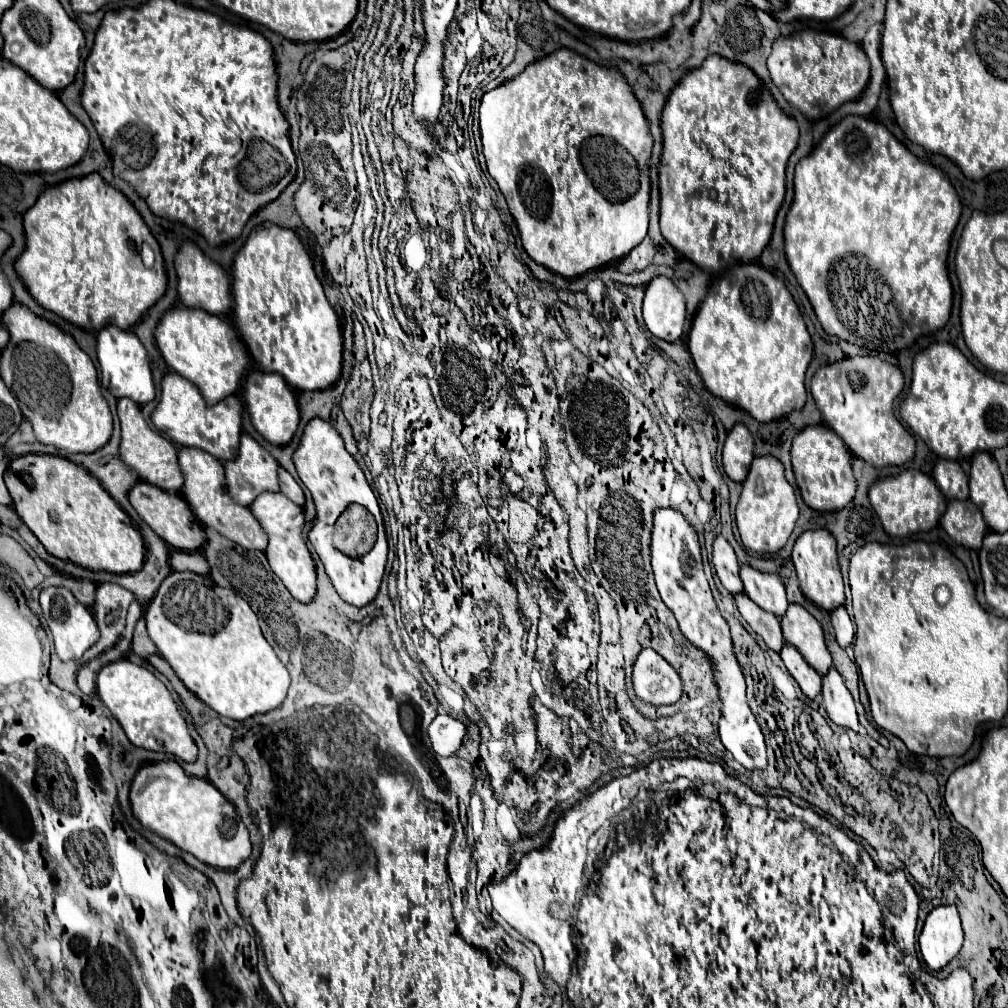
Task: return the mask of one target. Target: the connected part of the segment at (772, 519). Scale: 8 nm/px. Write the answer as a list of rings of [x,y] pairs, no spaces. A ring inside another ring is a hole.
[[[775,456],[755,458],[743,482],[743,492],[735,510],[735,520],[737,520],[743,546],[757,554],[779,552],[785,546],[787,538],[791,536],[797,516],[799,516],[797,498],[795,498],[793,486],[785,480],[783,464]]]

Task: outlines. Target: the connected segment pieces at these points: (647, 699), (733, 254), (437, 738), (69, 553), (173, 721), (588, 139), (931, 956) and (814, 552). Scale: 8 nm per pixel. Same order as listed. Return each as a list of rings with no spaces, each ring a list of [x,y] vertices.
[[[645,648],[633,666],[633,688],[645,704],[675,704],[681,698],[681,678],[655,650]]]
[[[709,56],[701,64],[701,68],[687,72],[679,80],[677,88],[673,88],[673,92],[669,94],[669,100],[665,102],[665,108],[661,112],[661,128],[663,128],[663,150],[661,150],[661,164],[659,164],[659,192],[661,192],[661,234],[665,236],[665,240],[679,254],[683,254],[687,260],[695,262],[699,268],[703,268],[707,272],[725,272],[731,266],[749,264],[751,260],[759,258],[763,248],[771,240],[775,216],[777,216],[777,210],[785,196],[785,166],[787,166],[787,160],[789,160],[791,152],[795,150],[797,138],[799,138],[795,120],[789,118],[779,108],[779,104],[775,102],[771,92],[761,84],[759,76],[749,66],[725,60],[721,56]]]
[[[437,714],[429,726],[431,744],[439,756],[453,756],[459,750],[463,736],[465,726],[449,714]]]
[[[25,454],[11,460],[5,472],[5,484],[13,498],[13,508],[49,554],[61,560],[71,560],[73,564],[89,570],[105,570],[115,574],[137,572],[143,566],[145,542],[141,532],[131,524],[131,518],[119,508],[119,504],[107,496],[101,482],[75,462],[49,454]]]
[[[127,658],[107,664],[97,676],[97,694],[135,746],[167,752],[185,762],[193,762],[197,758],[197,746],[189,736],[185,718],[179,714],[169,690],[147,668],[137,666]]]
[[[559,48],[557,52],[551,52],[549,56],[529,64],[529,68],[525,68],[513,80],[497,86],[495,90],[485,92],[481,98],[479,114],[481,114],[481,140],[483,140],[487,170],[493,176],[493,180],[499,184],[499,190],[503,192],[503,196],[509,204],[509,210],[517,222],[525,252],[537,264],[543,264],[551,272],[561,274],[565,278],[577,278],[589,270],[597,270],[601,266],[607,266],[607,264],[623,258],[637,244],[641,244],[641,240],[647,236],[647,228],[649,228],[649,156],[651,156],[651,148],[653,148],[653,138],[651,138],[645,114],[641,110],[641,104],[633,96],[629,84],[625,82],[625,78],[621,76],[619,70],[603,68],[569,48]]]
[[[937,906],[929,912],[919,936],[919,950],[931,970],[943,970],[963,948],[963,926],[955,906]]]
[[[807,530],[807,532],[803,532],[793,546],[791,560],[795,564],[801,590],[813,604],[817,604],[823,610],[833,610],[833,608],[843,606],[843,602],[845,602],[843,578],[841,578],[841,570],[839,570],[839,562],[837,562],[835,538],[829,530]]]

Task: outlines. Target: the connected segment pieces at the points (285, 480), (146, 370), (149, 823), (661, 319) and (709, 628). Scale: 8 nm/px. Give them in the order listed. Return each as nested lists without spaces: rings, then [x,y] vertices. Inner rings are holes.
[[[279,466],[279,486],[281,486],[281,492],[283,492],[289,500],[293,500],[293,502],[299,504],[299,506],[305,504],[305,496],[303,496],[301,486],[299,486],[299,484],[295,482],[295,478],[293,478],[285,468],[281,468],[281,466]]]
[[[107,326],[97,332],[97,360],[101,366],[101,384],[115,398],[131,398],[137,404],[145,404],[155,398],[155,384],[147,360],[147,352],[133,332],[119,330],[117,326]]]
[[[175,760],[141,766],[133,778],[129,802],[133,816],[143,828],[173,842],[183,852],[193,854],[213,868],[235,870],[251,854],[249,832],[235,806],[209,780],[189,776]]]
[[[657,276],[645,286],[643,320],[647,330],[657,338],[667,342],[681,338],[685,324],[685,298],[669,278]]]
[[[657,508],[653,512],[653,530],[651,530],[651,564],[657,588],[663,602],[675,614],[687,640],[709,654],[715,662],[715,680],[719,684],[719,696],[723,702],[719,736],[723,746],[733,754],[733,758],[747,770],[767,770],[767,744],[765,736],[755,722],[755,716],[745,698],[745,678],[731,650],[729,626],[719,614],[719,608],[713,600],[711,588],[703,574],[701,550],[695,530],[687,524],[681,512],[671,508]]]

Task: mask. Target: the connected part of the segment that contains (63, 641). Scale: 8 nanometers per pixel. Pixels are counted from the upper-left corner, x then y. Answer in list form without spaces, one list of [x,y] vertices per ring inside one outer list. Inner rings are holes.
[[[45,588],[41,590],[41,608],[43,608],[43,616],[51,628],[53,640],[55,640],[55,650],[57,656],[67,662],[67,660],[79,660],[87,648],[91,648],[97,640],[99,640],[99,630],[97,624],[93,620],[93,614],[89,612],[87,606],[83,606],[81,602],[75,600],[73,594],[65,592],[65,588]]]

